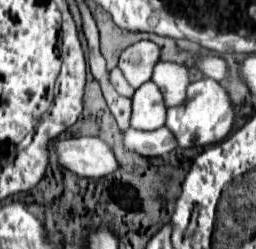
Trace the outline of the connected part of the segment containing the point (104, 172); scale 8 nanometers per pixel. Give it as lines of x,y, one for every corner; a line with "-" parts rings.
68,138
56,142
56,152
60,164
78,176
102,178
118,170
118,160
102,138

